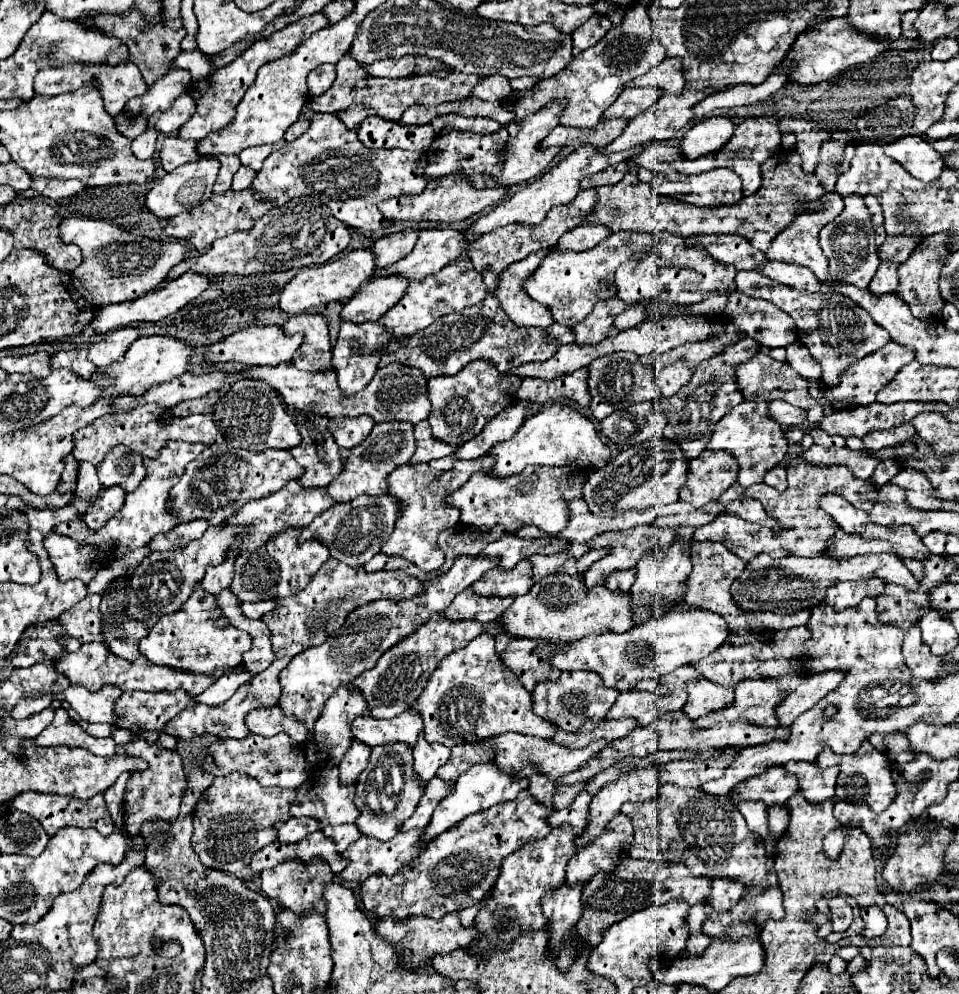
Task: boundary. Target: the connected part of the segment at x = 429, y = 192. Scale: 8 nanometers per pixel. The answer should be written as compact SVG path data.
M457 171L457 175L445 175L445 179L429 181L421 195L399 195L399 197L381 201L379 209L387 219L393 219L393 221L407 221L407 219L423 221L423 219L427 219L427 221L453 223L453 221L463 221L475 213L481 213L485 207L489 207L493 203L499 203L505 193L507 193L507 187L501 187L501 185L477 189L477 187L473 187L473 183L469 183L469 179L465 179L465 175L461 175L461 171Z

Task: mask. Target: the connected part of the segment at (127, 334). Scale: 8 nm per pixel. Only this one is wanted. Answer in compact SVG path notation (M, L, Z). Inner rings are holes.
M123 327L113 333L109 333L103 341L89 345L89 359L97 367L105 367L109 363L117 363L117 359L123 359L129 345L139 337L137 327Z

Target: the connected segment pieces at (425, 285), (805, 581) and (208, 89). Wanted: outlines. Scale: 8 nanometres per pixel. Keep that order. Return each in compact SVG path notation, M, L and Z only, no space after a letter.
M459 259L455 263L445 265L439 273L427 275L421 281L411 281L407 293L401 297L399 303L395 303L395 307L391 307L383 315L381 323L385 323L387 331L395 339L401 339L401 337L409 337L409 335L429 327L433 321L437 321L443 315L477 305L483 299L485 299L485 283L483 283L481 273L475 271L475 267L473 267L473 263L469 263L469 259Z
M765 553L757 555L753 561L747 563L741 577L737 577L731 585L731 595L741 611L773 611L773 613L795 613L801 609L811 609L821 603L825 589L841 583L841 581L863 581L869 577L879 577L889 583L901 585L905 589L917 587L917 579L913 573L903 565L897 555L881 553L881 555L859 555L851 559L829 559L825 555L817 557L797 557L787 555L781 559L773 559Z
M317 13L317 15L309 15L297 23L289 23L289 27L285 27L285 31L277 31L273 33L269 39L261 39L261 41L255 41L251 47L247 47L233 63L217 69L211 79L209 79L209 85L207 81L205 83L191 83L189 87L189 95L195 99L197 103L197 111L193 113L193 117L179 129L179 137L181 139L203 139L207 137L209 133L213 131L219 131L223 129L235 115L235 107L237 103L243 99L245 91L249 89L249 85L255 81L255 75L257 75L257 69L261 65L265 65L267 61L273 61L277 57L285 57L289 53L293 53L301 41L309 39L313 33L321 31L323 27L329 25L329 19L325 19L323 13Z

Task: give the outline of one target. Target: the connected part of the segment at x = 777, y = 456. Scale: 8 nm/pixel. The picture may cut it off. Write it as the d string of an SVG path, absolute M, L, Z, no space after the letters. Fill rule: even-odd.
M743 401L737 407L733 407L717 425L711 435L711 441L707 449L723 449L735 455L739 463L739 477L737 481L743 487L749 487L753 483L761 483L763 475L781 463L787 455L787 437L781 425L769 415L769 401L757 401L749 403Z

